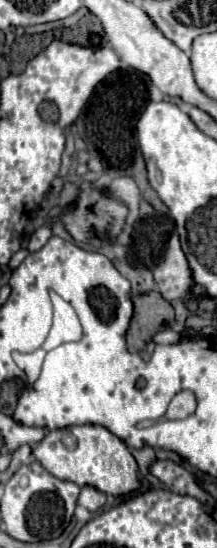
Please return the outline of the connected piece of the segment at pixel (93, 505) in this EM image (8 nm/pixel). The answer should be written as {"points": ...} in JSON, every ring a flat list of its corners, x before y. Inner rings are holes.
{"points":[[85,486,85,488,81,488,77,504,87,508,89,512,97,512,105,504,105,500,107,500,107,496,103,492,99,492,99,490,91,488,91,486]]}

